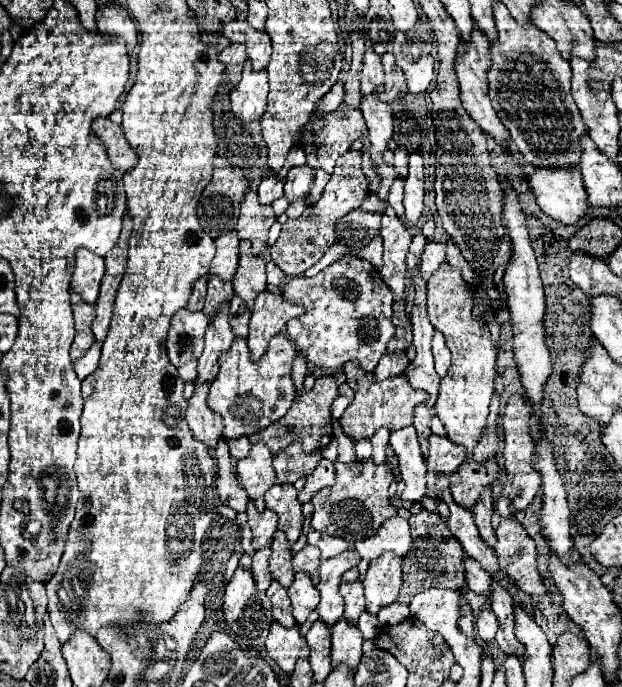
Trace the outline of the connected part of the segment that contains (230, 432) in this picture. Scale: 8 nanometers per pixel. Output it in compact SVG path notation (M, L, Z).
M278 333L270 339L268 353L264 353L262 359L258 361L250 359L246 339L242 337L236 337L230 349L224 355L220 355L220 371L210 385L208 405L222 415L224 439L250 437L256 431L262 431L264 427L276 423L286 415L296 395L292 381L294 357L296 357L296 347L284 333Z

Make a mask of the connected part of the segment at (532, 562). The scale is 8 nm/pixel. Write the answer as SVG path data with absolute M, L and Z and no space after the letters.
M508 517L496 527L496 537L494 553L500 571L504 571L524 593L542 595L546 589L536 567L536 547L526 529L516 517Z

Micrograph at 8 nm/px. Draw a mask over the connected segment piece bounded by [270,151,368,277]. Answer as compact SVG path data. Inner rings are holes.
M348 151L340 155L320 201L316 205L306 207L298 219L288 219L282 225L278 241L270 247L272 261L290 277L302 275L308 267L318 263L322 255L328 251L328 247L336 241L336 221L348 215L350 211L358 209L366 195L368 195L368 181L362 173L362 153Z

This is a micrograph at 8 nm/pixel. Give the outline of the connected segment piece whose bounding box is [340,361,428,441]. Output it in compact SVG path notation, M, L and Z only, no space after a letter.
M348 361L344 365L344 375L350 389L354 391L354 401L340 417L340 425L342 425L344 435L348 435L354 441L372 437L380 427L386 427L388 431L396 431L396 429L412 425L412 411L416 403L424 403L428 399L428 393L414 389L408 383L406 375L398 375L388 381L378 381L372 371L364 371L356 361Z

